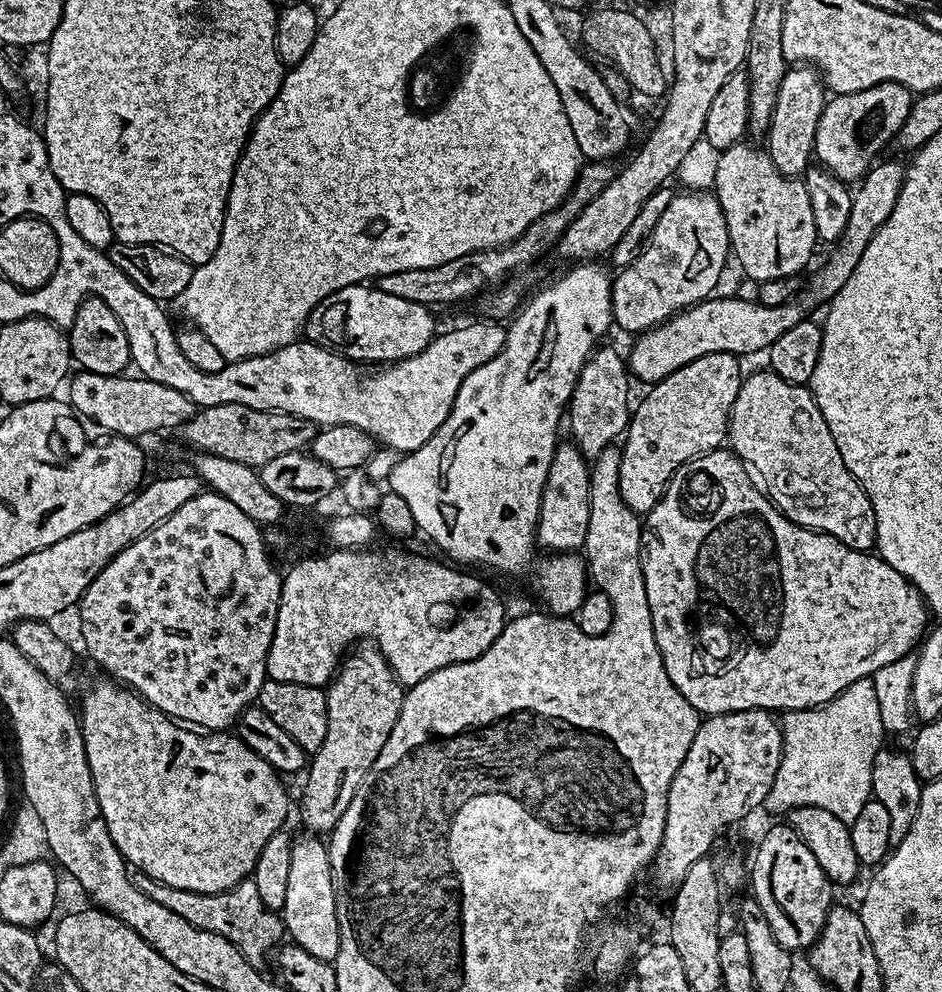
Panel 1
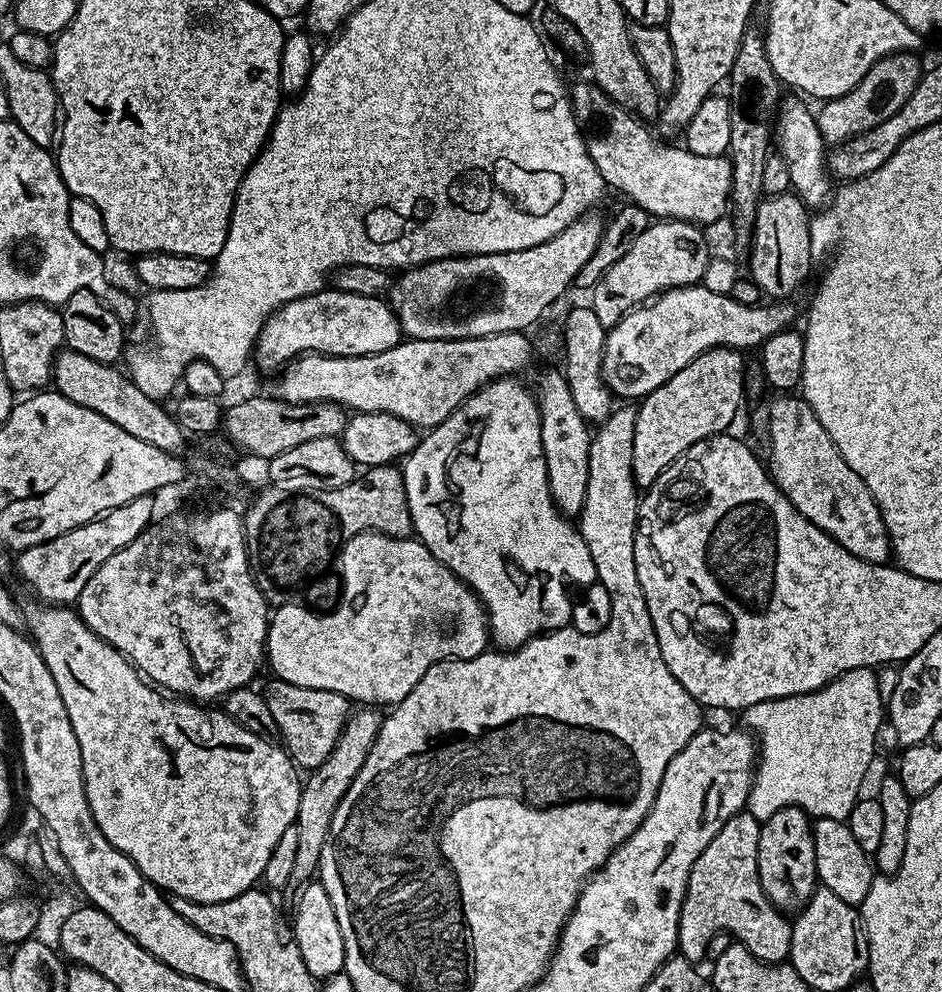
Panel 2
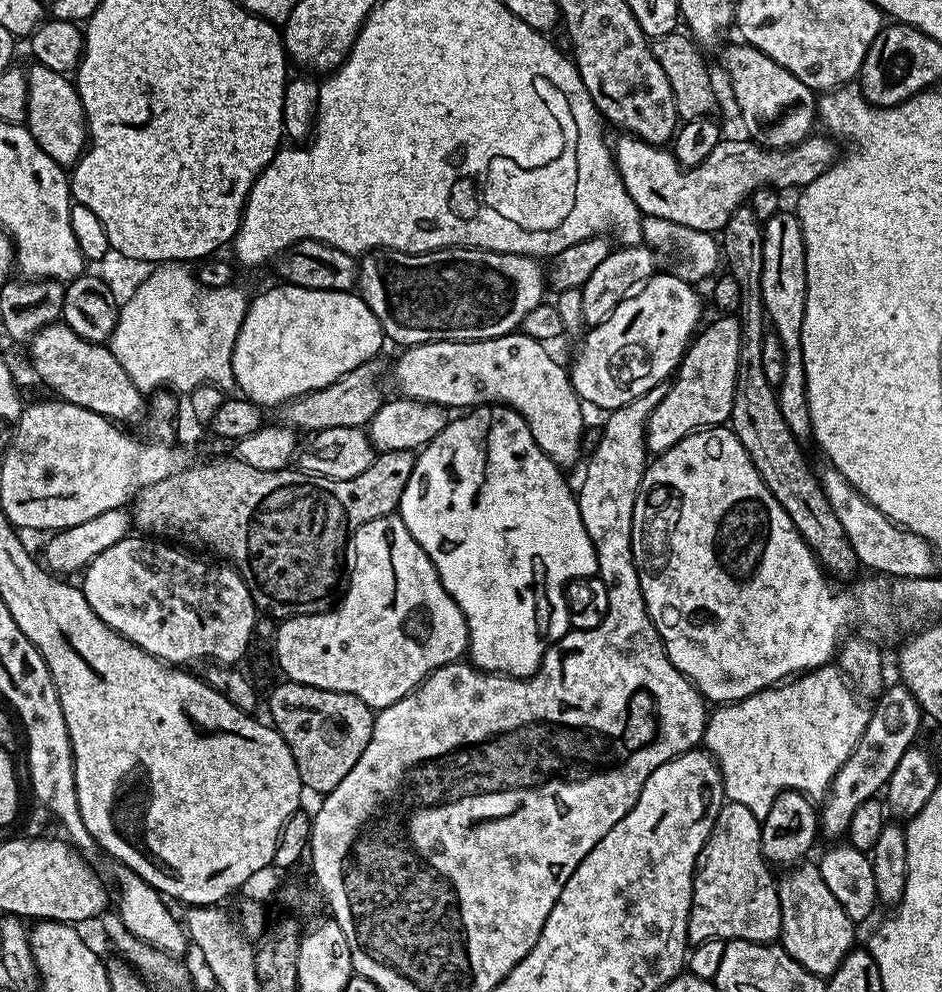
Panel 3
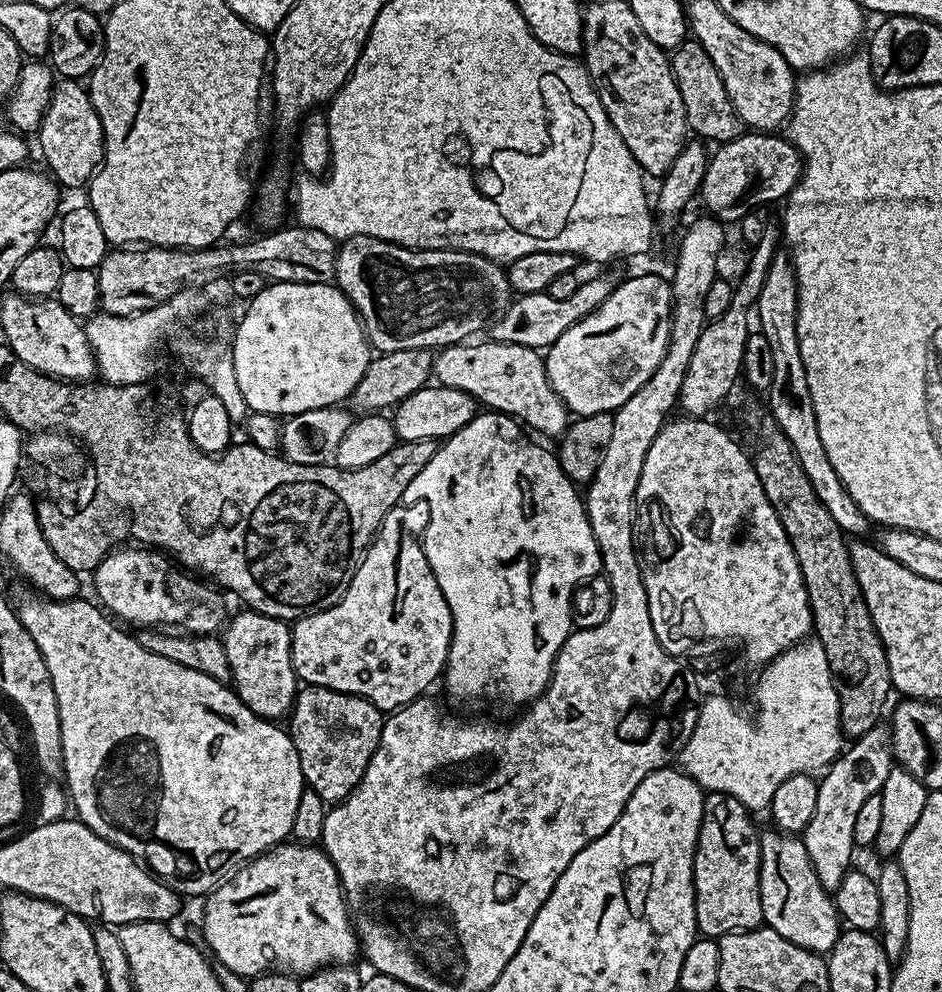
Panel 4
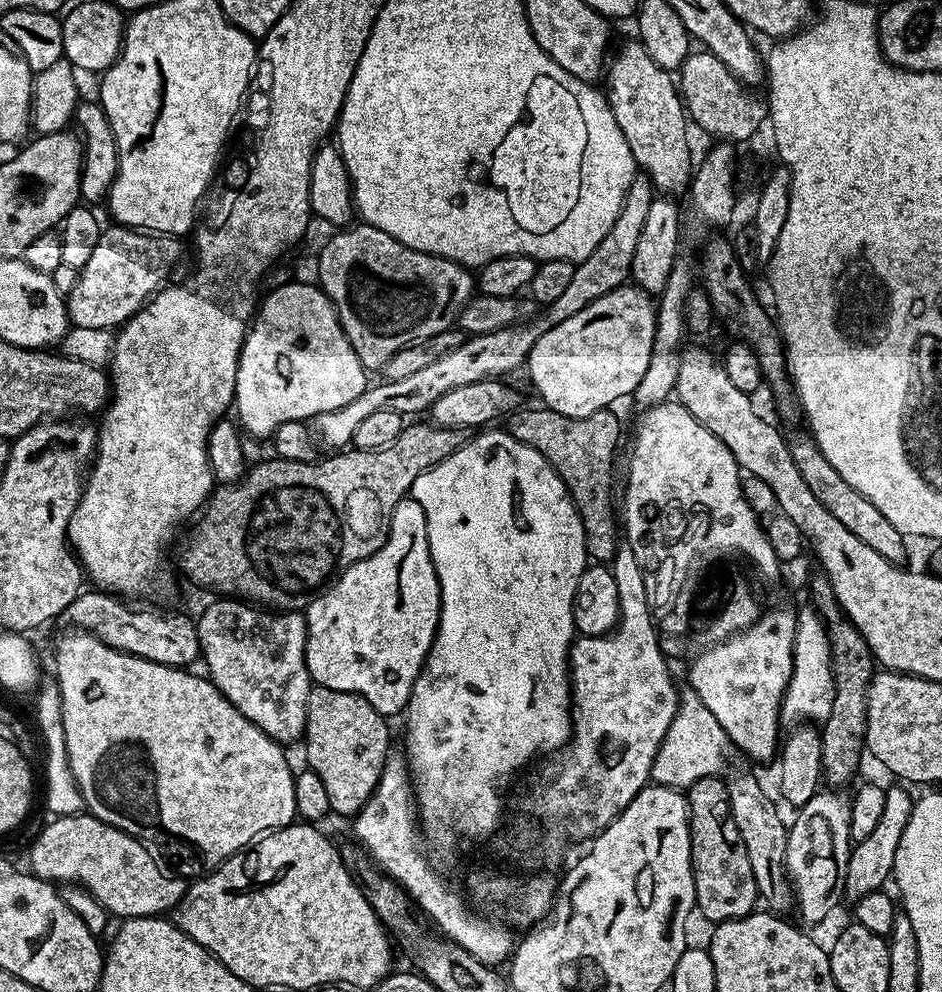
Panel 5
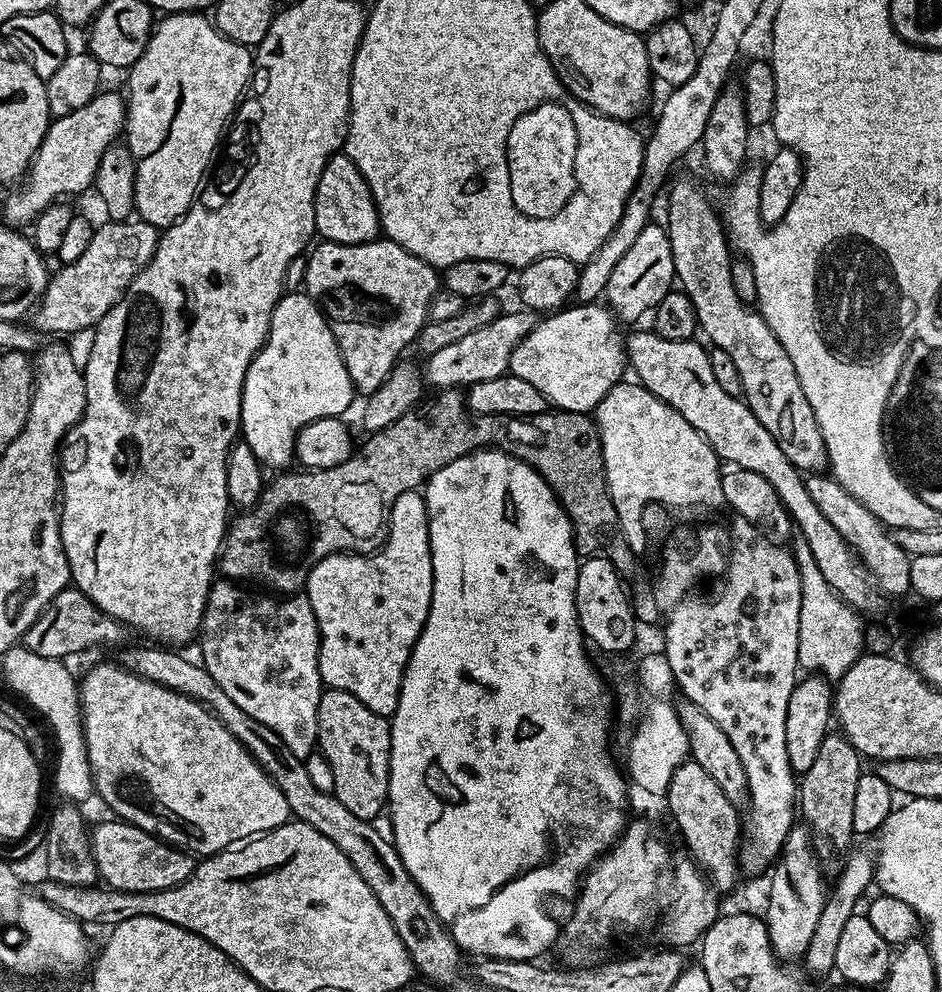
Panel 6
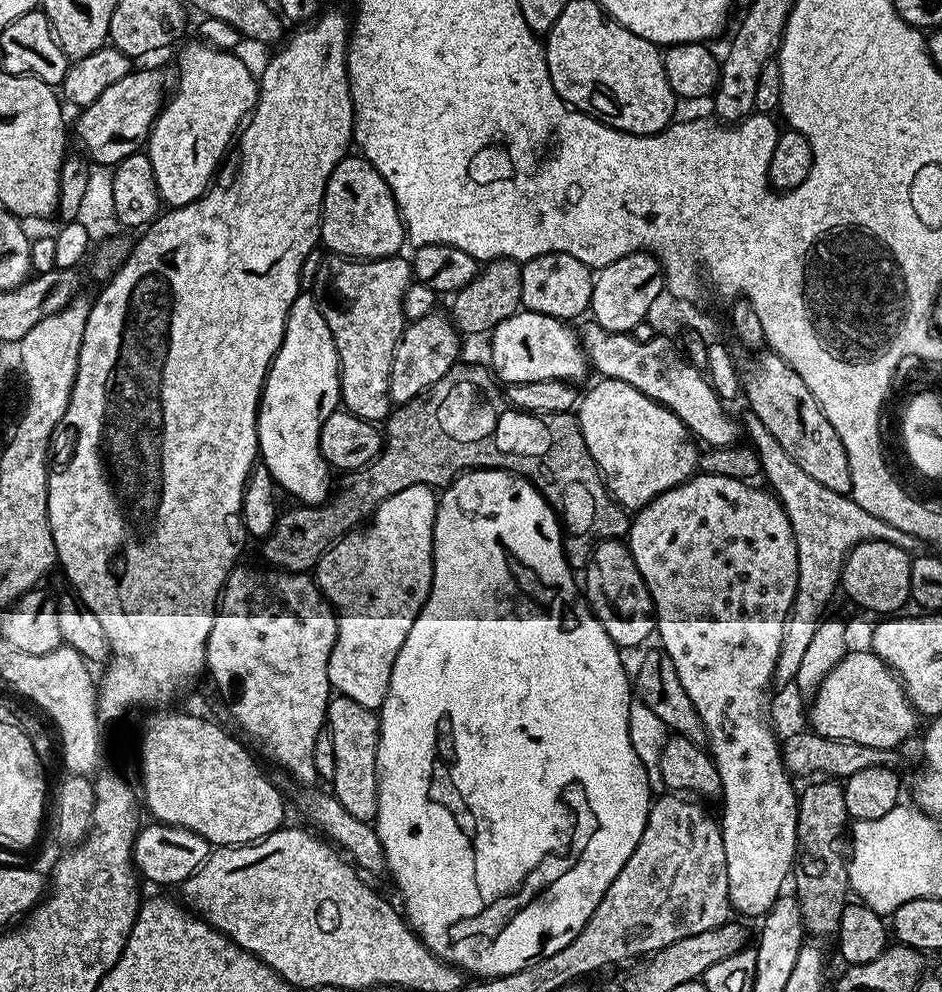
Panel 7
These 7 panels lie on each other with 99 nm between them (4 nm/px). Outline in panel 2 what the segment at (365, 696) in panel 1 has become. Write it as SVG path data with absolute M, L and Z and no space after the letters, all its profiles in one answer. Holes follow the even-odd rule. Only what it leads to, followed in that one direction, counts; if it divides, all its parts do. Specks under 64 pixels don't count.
M360 706L349 715L344 724L342 734L326 762L322 766L311 769L307 773L300 789L298 798L298 814L295 828L298 830L298 851L294 857L294 870L290 873L289 885L303 886L317 875L320 859L322 858L322 845L326 842L326 834L330 832L330 822L338 802L346 794L350 782L362 770L362 762L366 762L366 754L370 754L370 746L374 746L376 735L380 729L381 713L372 706Z

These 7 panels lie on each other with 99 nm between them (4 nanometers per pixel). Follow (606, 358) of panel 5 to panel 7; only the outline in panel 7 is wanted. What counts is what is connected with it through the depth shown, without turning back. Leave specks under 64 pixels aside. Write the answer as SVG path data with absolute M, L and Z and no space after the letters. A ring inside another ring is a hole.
M527 310L516 312L510 318L506 318L506 322L498 322L498 326L490 333L490 368L495 379L505 380L505 385L508 386L543 380L577 382L576 380L582 379L584 371L589 371L590 368L588 357L584 355L577 333L568 328L571 327L563 320L555 320L546 314Z

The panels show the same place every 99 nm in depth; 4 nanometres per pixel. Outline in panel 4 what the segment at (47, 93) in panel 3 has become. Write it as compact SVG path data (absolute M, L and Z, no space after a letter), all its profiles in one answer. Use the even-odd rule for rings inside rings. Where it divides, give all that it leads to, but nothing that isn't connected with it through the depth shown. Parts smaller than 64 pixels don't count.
M57 79L56 86L52 89L50 106L40 123L38 139L40 152L48 163L47 171L54 177L57 185L65 189L83 189L96 175L96 169L104 163L104 131L98 110L94 110L94 102L81 81Z

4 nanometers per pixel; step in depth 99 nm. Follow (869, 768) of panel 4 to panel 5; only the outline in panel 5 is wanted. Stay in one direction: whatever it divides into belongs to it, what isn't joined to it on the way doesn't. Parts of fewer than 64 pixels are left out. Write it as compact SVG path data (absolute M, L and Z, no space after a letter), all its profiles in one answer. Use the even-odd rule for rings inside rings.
M821 790L798 809L796 821L791 821L788 829L784 871L791 881L795 911L800 911L801 918L808 924L822 923L832 908L844 900L846 866L854 843L850 834L851 809L852 802L847 795L835 796Z

